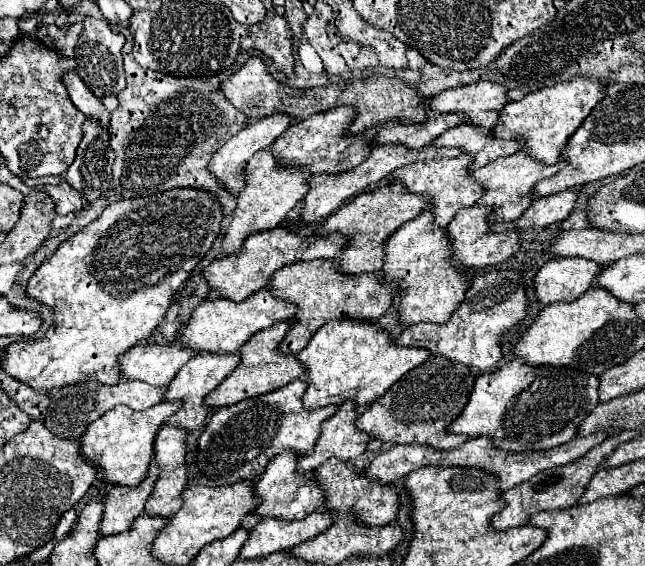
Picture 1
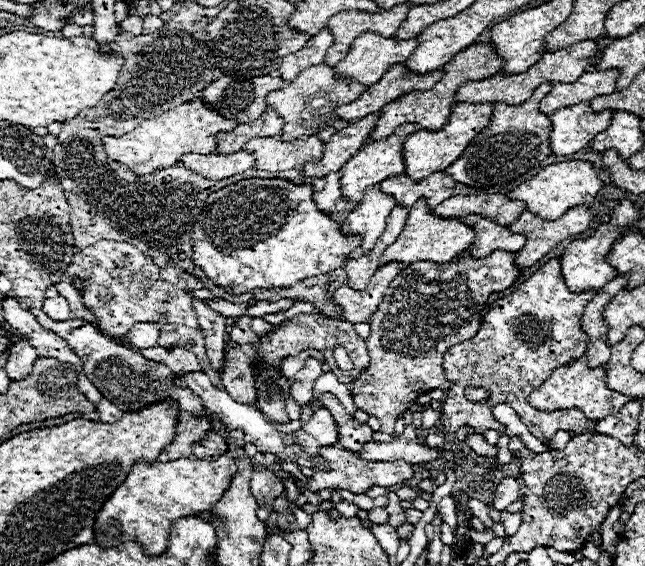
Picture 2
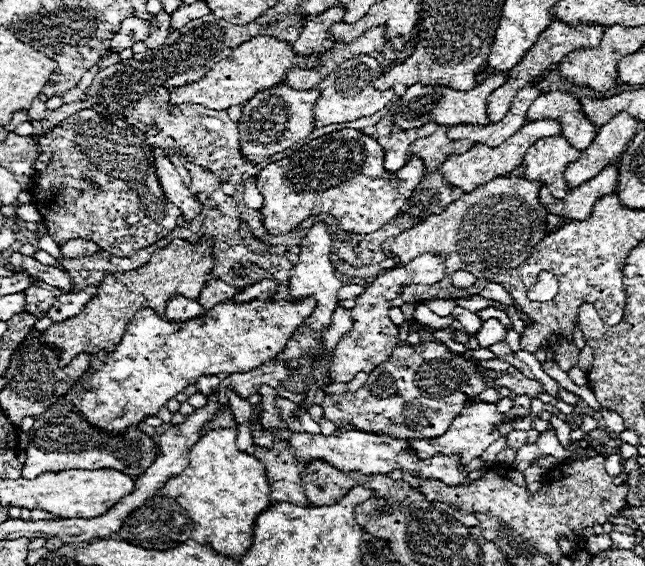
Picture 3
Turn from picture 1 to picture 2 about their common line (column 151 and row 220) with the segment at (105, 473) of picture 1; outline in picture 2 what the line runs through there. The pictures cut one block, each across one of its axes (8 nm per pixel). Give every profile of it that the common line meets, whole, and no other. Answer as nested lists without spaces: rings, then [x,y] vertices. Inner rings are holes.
[[[420,198],[416,202],[416,206],[410,208],[408,214],[408,226],[404,226],[404,232],[400,234],[400,238],[396,238],[396,242],[392,242],[388,246],[388,250],[384,250],[380,262],[388,264],[388,262],[404,262],[404,264],[412,264],[418,260],[432,260],[432,262],[450,262],[452,258],[456,258],[460,252],[468,250],[474,242],[474,230],[472,226],[464,224],[458,218],[440,218],[436,216],[424,198]]]

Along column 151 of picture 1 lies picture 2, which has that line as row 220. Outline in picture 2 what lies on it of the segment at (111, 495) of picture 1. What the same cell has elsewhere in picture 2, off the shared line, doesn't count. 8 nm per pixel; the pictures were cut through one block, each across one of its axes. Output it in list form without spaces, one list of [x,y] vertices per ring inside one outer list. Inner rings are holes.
[[[470,214],[464,218],[464,222],[474,226],[476,230],[476,242],[470,246],[470,254],[476,258],[484,258],[492,250],[516,252],[526,244],[524,234],[512,234],[508,226],[498,226],[496,222],[480,214]]]

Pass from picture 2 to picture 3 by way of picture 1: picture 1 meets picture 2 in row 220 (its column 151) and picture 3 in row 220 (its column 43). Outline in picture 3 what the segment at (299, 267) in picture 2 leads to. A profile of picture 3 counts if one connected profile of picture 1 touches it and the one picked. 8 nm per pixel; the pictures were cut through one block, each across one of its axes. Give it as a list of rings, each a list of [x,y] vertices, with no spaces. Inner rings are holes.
[[[344,128],[324,134],[304,144],[298,152],[268,164],[256,180],[264,196],[262,218],[270,236],[292,232],[310,214],[332,214],[340,228],[356,234],[380,230],[396,218],[424,176],[420,156],[410,156],[404,168],[388,172],[384,168],[384,148],[360,130]]]

